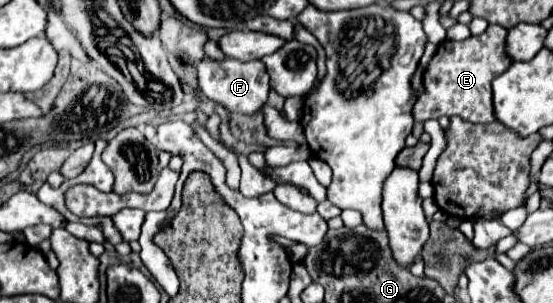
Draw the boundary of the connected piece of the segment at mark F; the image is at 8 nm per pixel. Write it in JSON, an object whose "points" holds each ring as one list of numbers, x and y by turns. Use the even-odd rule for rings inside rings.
{"points":[[203,59,197,65,197,87,203,97,207,97,213,103,219,103,231,113,241,115,255,115,261,111,261,107,267,103,269,95,269,77,265,71,265,65,261,61,237,61,237,59],[253,65,259,65,259,69,251,69]]}

